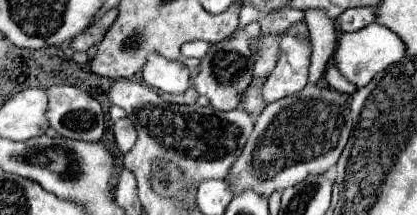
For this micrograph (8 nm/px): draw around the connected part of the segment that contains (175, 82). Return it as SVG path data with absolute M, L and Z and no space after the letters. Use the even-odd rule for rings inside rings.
M151 55L143 67L143 81L161 93L185 93L191 85L191 69L181 61L167 61L159 55Z

